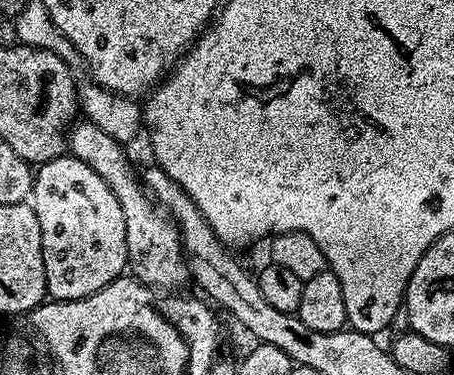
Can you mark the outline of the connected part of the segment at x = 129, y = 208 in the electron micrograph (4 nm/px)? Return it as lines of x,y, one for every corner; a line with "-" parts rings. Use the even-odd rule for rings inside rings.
80,119
67,130
66,149
71,156
98,171
106,187
114,191
114,199
118,199
118,207
122,207
122,219
126,219
126,247
131,276
149,289
183,290
180,288
186,283
189,284
190,274
188,260
184,258
184,246
180,244
180,232
176,229
175,221
158,208
155,200
144,188
138,173
132,170
127,155
120,150
123,149
121,142
114,140
108,130
94,127
92,121

